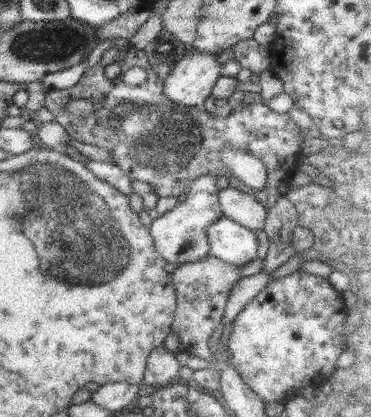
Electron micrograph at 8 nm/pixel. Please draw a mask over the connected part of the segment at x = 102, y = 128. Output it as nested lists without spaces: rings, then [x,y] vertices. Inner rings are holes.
[[[130,43],[125,46],[111,46],[108,50],[103,51],[95,65],[84,70],[80,79],[72,87],[47,90],[45,105],[49,107],[52,115],[58,113],[55,122],[62,126],[68,136],[77,142],[102,149],[102,153],[106,153],[106,157],[110,157],[110,161],[114,162],[113,165],[116,165],[122,174],[129,178],[130,182],[145,182],[159,198],[177,197],[180,193],[188,193],[189,184],[204,175],[229,178],[229,172],[219,161],[221,151],[224,149],[247,151],[260,160],[266,168],[266,184],[261,191],[254,193],[254,197],[268,210],[282,196],[278,192],[278,186],[281,183],[284,184],[284,181],[293,176],[298,169],[298,163],[302,159],[300,145],[302,145],[306,135],[305,129],[295,123],[287,112],[274,112],[258,100],[242,107],[237,112],[231,111],[226,117],[210,114],[202,106],[176,105],[162,94],[162,83],[163,80],[156,77],[154,70],[147,62],[144,49],[135,49]],[[110,63],[115,63],[120,68],[119,74],[113,79],[108,79],[103,74],[104,67]],[[134,66],[144,68],[147,73],[147,81],[140,84],[140,87],[128,86],[122,82],[124,72]],[[76,99],[90,101],[95,106],[93,118],[71,119],[60,113],[60,109],[63,109],[64,105],[68,105],[70,101],[76,101]]]

